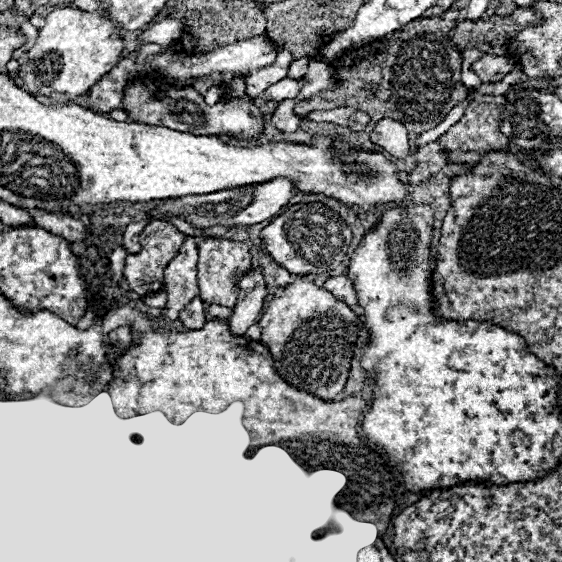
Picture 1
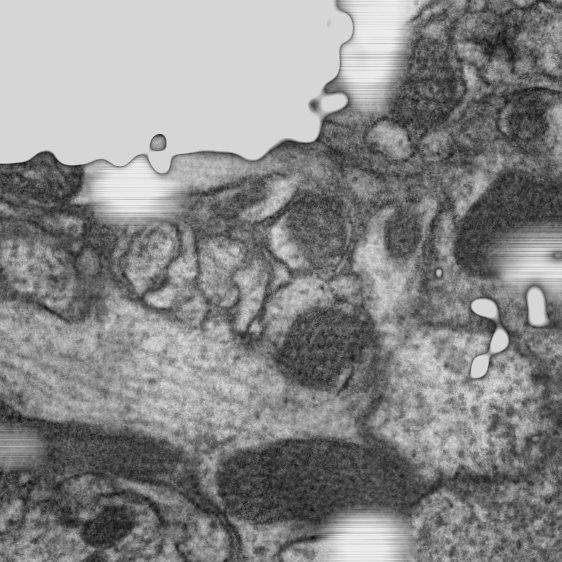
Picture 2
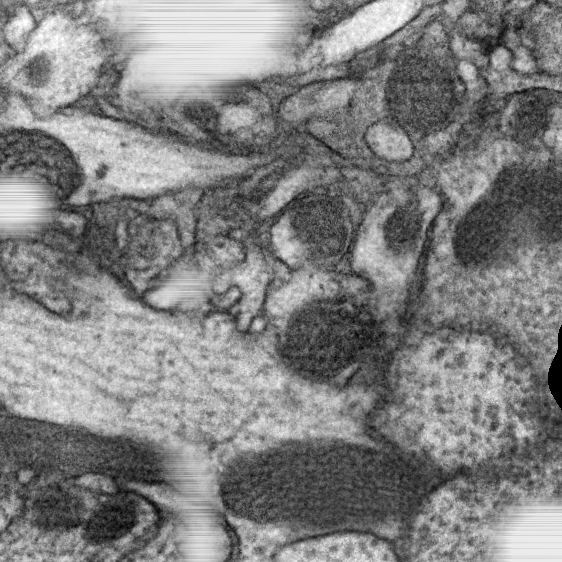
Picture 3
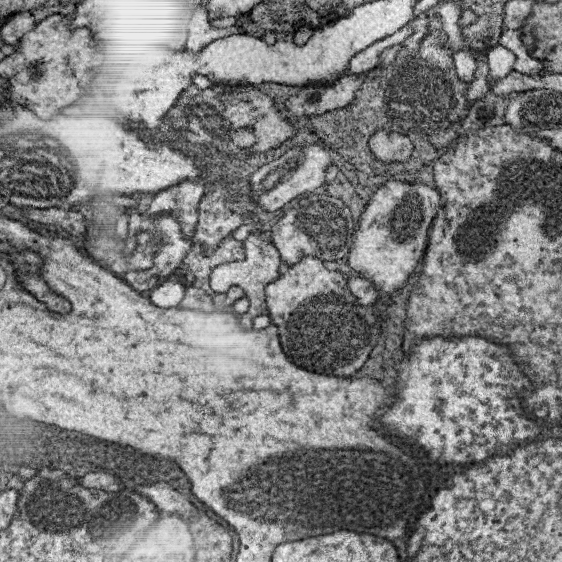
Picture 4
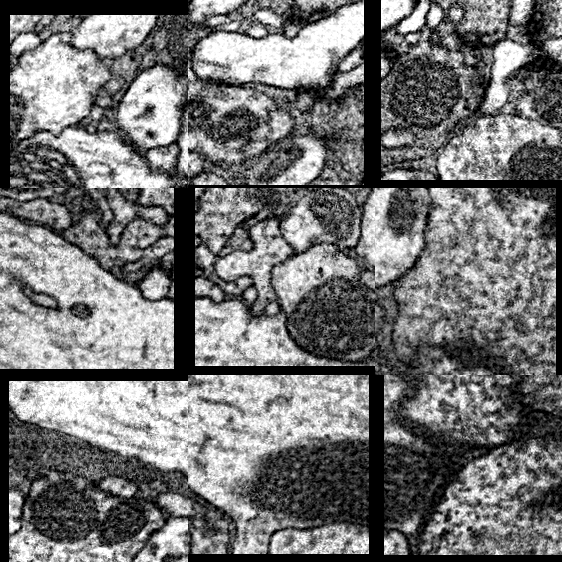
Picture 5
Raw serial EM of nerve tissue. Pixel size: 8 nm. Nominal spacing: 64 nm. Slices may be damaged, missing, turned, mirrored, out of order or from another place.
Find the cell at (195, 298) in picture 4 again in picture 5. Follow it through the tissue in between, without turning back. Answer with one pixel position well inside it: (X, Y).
(201, 287)

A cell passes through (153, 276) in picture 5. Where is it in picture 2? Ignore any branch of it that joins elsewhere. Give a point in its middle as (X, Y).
(163, 299)

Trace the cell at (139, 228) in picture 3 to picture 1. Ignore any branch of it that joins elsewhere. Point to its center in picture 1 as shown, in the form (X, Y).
(160, 243)

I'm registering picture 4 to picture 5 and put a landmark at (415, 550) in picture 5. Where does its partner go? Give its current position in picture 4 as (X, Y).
(406, 557)

